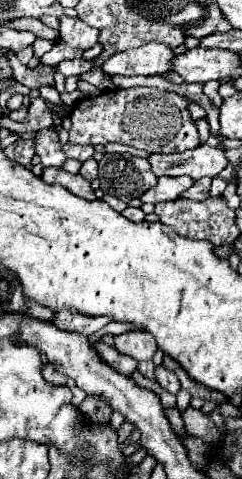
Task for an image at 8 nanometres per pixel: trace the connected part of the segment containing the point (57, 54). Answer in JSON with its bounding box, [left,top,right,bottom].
[41,42,83,66]

